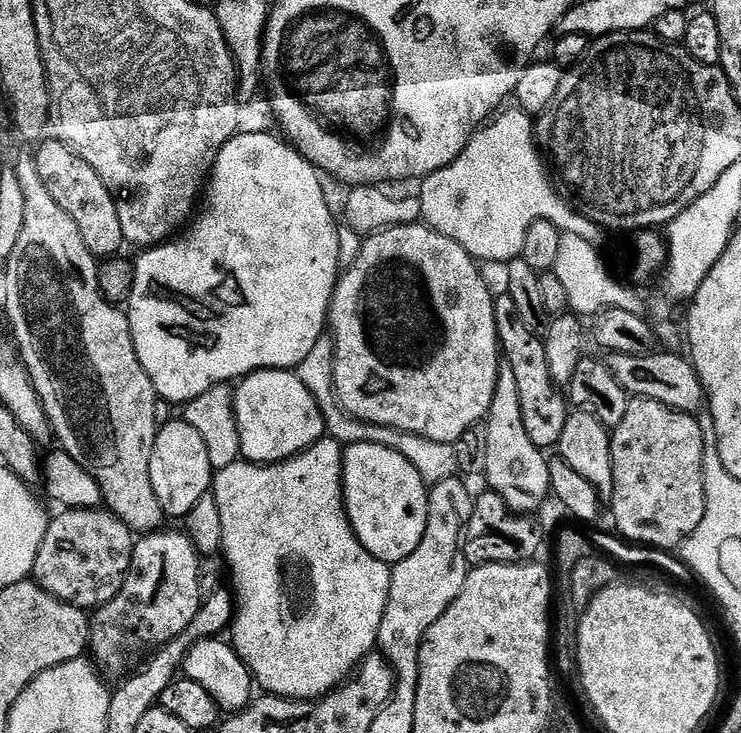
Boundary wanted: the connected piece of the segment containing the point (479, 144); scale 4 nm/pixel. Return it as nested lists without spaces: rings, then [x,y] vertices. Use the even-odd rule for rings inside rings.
[[[515,106],[509,108],[509,112],[501,111],[491,122],[485,123],[469,140],[462,154],[458,154],[458,158],[450,162],[450,166],[423,177],[418,193],[423,223],[442,233],[446,238],[458,242],[458,246],[465,248],[480,262],[483,260],[507,262],[517,259],[522,250],[522,242],[526,238],[526,230],[530,230],[530,226],[539,220],[550,222],[555,228],[570,234],[578,234],[578,238],[596,244],[599,236],[602,236],[602,229],[587,220],[554,187],[549,169],[534,139],[534,124],[528,113]]]

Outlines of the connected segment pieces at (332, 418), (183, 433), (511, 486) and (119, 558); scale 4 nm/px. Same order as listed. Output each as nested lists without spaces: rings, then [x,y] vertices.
[[[316,388],[313,398],[320,396],[316,401],[318,407],[324,404],[320,409],[320,413],[324,416],[324,427],[332,424],[332,428],[327,431],[330,437],[333,432],[336,435],[332,439],[340,436],[337,440],[341,446],[350,444],[377,444],[378,446],[386,446],[390,450],[394,450],[398,454],[402,454],[402,458],[406,458],[406,462],[410,462],[410,466],[414,466],[414,470],[418,470],[418,474],[422,474],[425,484],[431,486],[442,482],[443,480],[453,479],[459,473],[457,455],[455,454],[454,444],[446,442],[434,442],[430,438],[422,438],[415,436],[409,432],[400,432],[396,428],[387,428],[386,426],[378,426],[377,424],[368,424],[364,420],[355,420],[355,418],[340,407],[340,403],[336,400],[336,394],[332,388]]]
[[[176,418],[169,424],[161,423],[156,433],[154,450],[150,454],[150,486],[154,486],[154,494],[158,494],[158,502],[162,506],[165,517],[185,518],[198,504],[198,500],[210,492],[214,479],[214,469],[210,462],[210,454],[206,454],[206,442],[202,442],[202,434],[194,430],[182,418]]]
[[[501,363],[496,370],[496,389],[494,398],[490,402],[490,410],[482,424],[486,432],[486,468],[483,479],[488,479],[487,487],[496,492],[510,506],[512,511],[521,514],[536,514],[544,504],[544,499],[549,499],[552,487],[550,486],[550,470],[548,469],[549,457],[526,434],[526,426],[522,423],[522,408],[518,402],[518,385],[514,379],[514,370],[510,370],[508,363]]]
[[[74,508],[58,512],[49,521],[46,537],[42,540],[35,558],[33,579],[40,588],[46,589],[50,594],[76,608],[94,610],[108,601],[112,601],[125,584],[129,574],[130,562],[133,560],[135,548],[135,535],[132,529],[112,512],[104,508]]]

